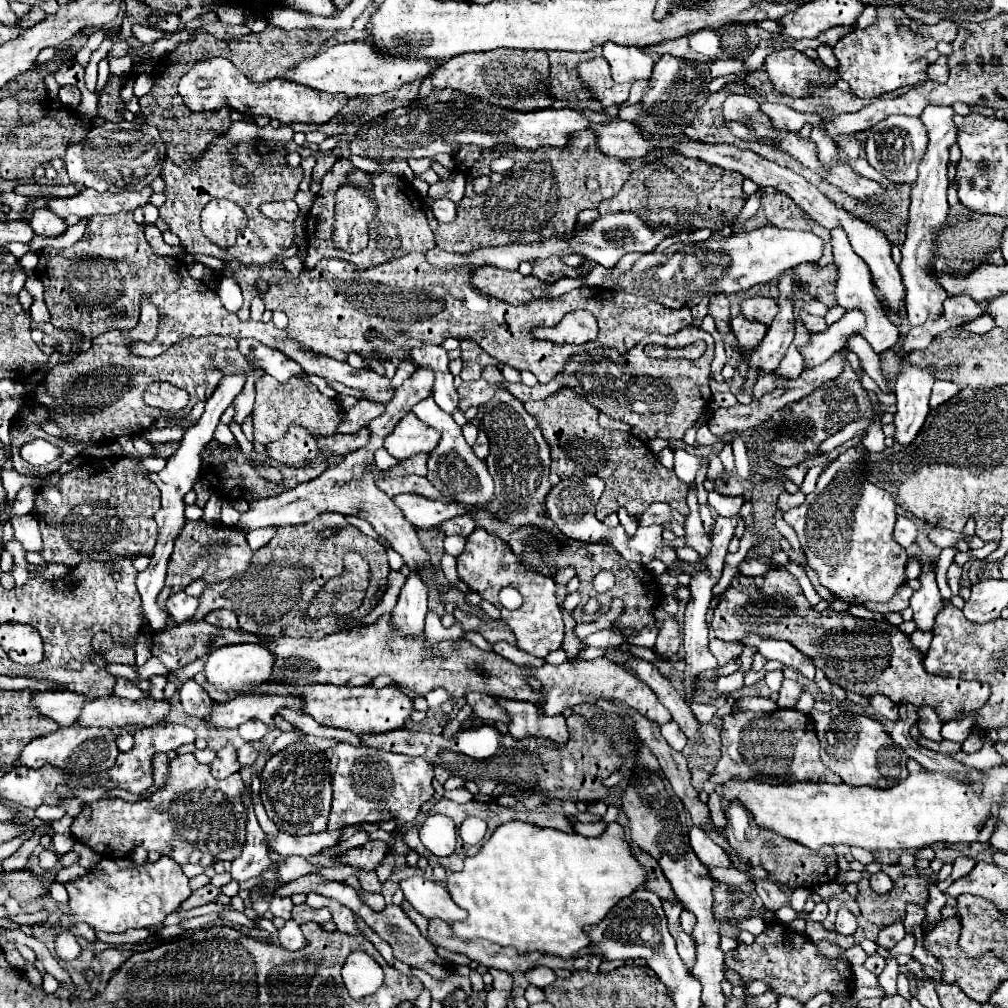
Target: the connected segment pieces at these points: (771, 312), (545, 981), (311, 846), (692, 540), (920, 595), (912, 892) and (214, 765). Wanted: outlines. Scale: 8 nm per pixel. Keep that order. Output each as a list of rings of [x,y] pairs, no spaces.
[[[755,296],[755,298],[745,300],[741,304],[741,314],[745,314],[745,318],[759,320],[759,322],[765,322],[769,326],[777,314],[777,302],[773,298]]]
[[[539,966],[539,968],[529,970],[529,972],[527,972],[527,978],[529,978],[529,982],[531,982],[533,986],[537,986],[537,988],[545,988],[545,986],[549,986],[549,984],[555,982],[557,974],[555,974],[551,968]]]
[[[279,832],[275,836],[267,834],[265,844],[275,850],[281,856],[311,856],[321,852],[325,846],[337,844],[341,832],[319,832],[319,834],[307,834],[307,836],[291,836],[285,832]]]
[[[693,484],[689,488],[689,496],[687,496],[687,504],[689,504],[689,516],[685,518],[685,538],[687,538],[687,546],[695,548],[699,552],[699,556],[707,556],[711,550],[711,540],[703,530],[701,524],[701,516],[699,516],[699,502],[697,502],[697,494],[693,490]]]
[[[921,572],[919,574],[919,584],[921,588],[913,592],[911,596],[911,610],[913,610],[913,620],[917,622],[919,630],[931,630],[935,616],[943,610],[941,604],[941,594],[935,582],[935,572]]]
[[[903,876],[895,880],[895,886],[889,894],[877,894],[867,884],[859,884],[859,910],[861,916],[877,926],[889,926],[897,916],[905,914],[909,902],[925,904],[927,902],[927,878],[923,876]]]
[[[227,744],[225,748],[221,748],[219,752],[217,752],[217,756],[215,756],[215,760],[211,762],[211,774],[215,776],[215,778],[227,778],[227,776],[231,776],[233,772],[239,772],[239,762],[237,762],[237,750],[235,750],[235,746],[231,746],[231,744]]]

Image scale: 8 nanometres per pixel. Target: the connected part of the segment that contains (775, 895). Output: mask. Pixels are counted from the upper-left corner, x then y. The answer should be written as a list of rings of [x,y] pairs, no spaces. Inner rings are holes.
[[[757,880],[755,890],[757,890],[757,894],[761,896],[763,906],[765,906],[769,912],[777,912],[781,906],[791,904],[789,896],[787,896],[785,892],[781,892],[781,888],[779,888],[777,882],[771,882],[771,880],[767,880],[767,882]]]

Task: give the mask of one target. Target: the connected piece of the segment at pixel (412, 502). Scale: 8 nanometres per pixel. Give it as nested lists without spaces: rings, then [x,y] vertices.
[[[397,494],[393,496],[393,502],[415,528],[435,528],[437,524],[467,512],[467,506],[457,502],[443,504],[441,500],[427,500],[417,494]]]

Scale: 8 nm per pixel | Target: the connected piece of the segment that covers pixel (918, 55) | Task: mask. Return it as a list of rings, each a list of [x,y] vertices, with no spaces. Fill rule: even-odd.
[[[879,6],[877,20],[865,30],[853,30],[845,34],[833,52],[839,60],[837,72],[851,86],[851,92],[859,98],[879,98],[895,88],[915,86],[927,82],[927,52],[937,46],[937,42],[953,42],[957,36],[957,26],[949,20],[941,20],[935,26],[913,22],[905,18],[899,6]]]

